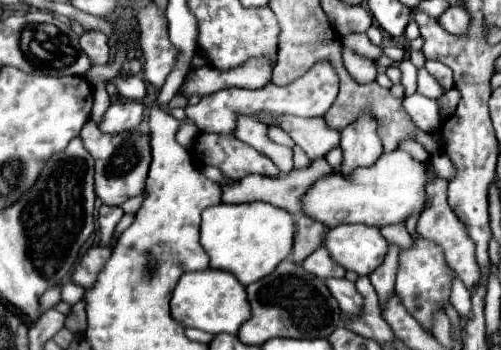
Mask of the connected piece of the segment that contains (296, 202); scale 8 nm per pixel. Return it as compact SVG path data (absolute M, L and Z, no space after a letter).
M324 158L320 160L314 160L308 168L302 168L302 170L292 170L288 176L280 176L276 180L268 178L268 176L256 176L256 174L250 174L250 176L244 176L242 180L236 180L236 182L224 182L224 184L218 184L220 190L222 190L222 202L224 204L246 204L246 202L268 202L272 206L278 206L290 214L300 214L300 196L302 192L308 190L308 186L312 186L320 176L328 174L330 168L328 162Z

